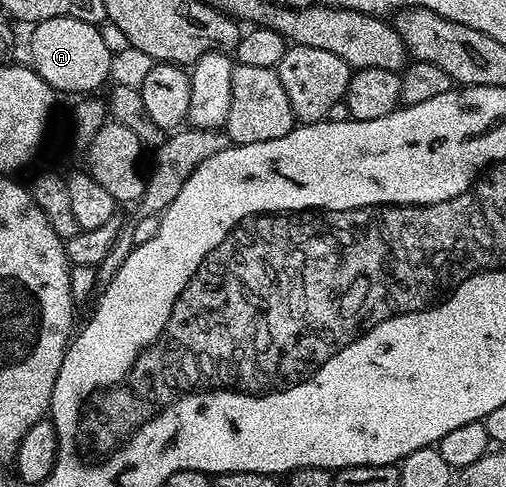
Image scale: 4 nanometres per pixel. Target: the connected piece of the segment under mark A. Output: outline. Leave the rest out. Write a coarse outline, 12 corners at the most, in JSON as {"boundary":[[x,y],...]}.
{"boundary":[[73,17],[32,33],[37,75],[88,95],[109,80],[99,28]]}

